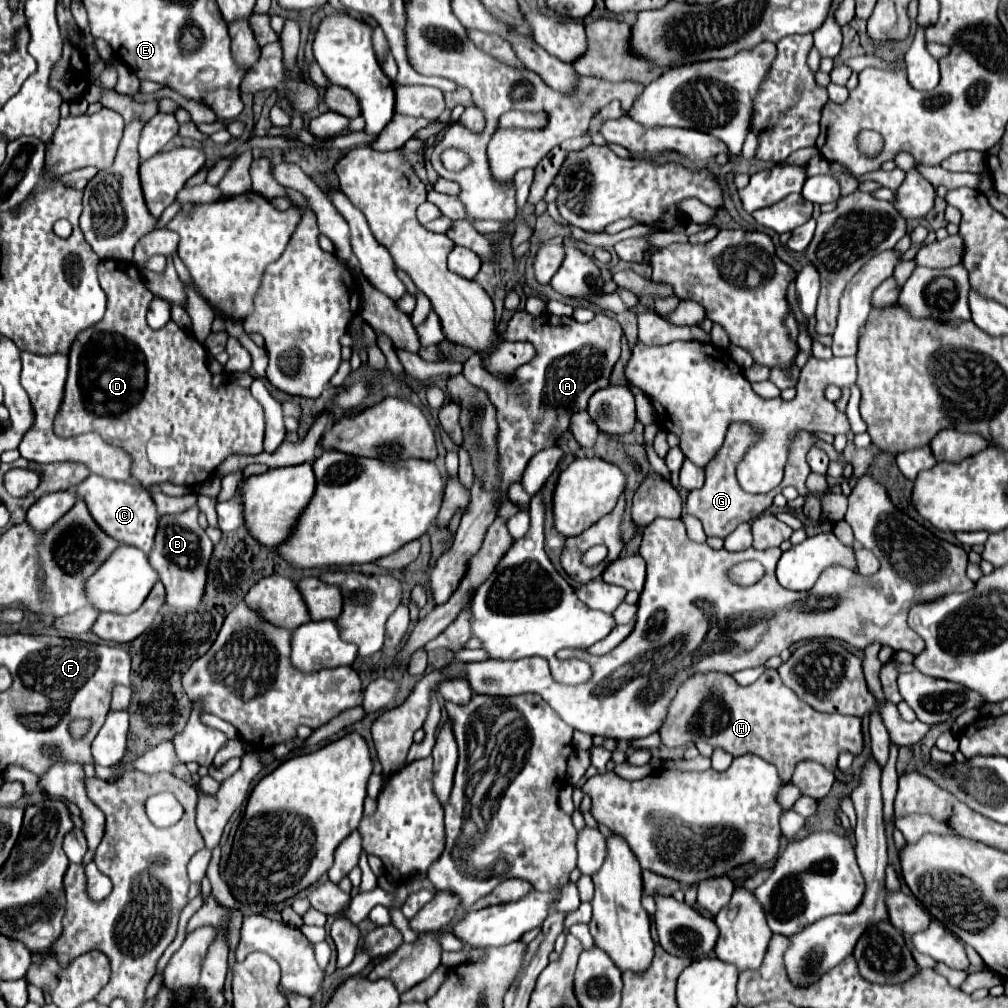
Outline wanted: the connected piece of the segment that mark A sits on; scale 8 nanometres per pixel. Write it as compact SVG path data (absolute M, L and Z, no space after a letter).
M516 311L512 319L508 321L508 329L504 331L504 339L508 341L528 341L536 347L536 355L532 361L522 365L510 381L504 381L500 377L490 375L484 365L482 365L482 355L472 355L464 363L462 375L470 381L476 383L478 387L484 387L496 405L498 411L498 425L500 425L500 435L498 435L498 453L500 453L500 473L502 473L502 485L500 491L508 493L508 487L516 481L522 479L522 473L538 451L552 447L558 443L558 439L568 431L570 425L570 415L572 411L582 411L588 405L588 399L592 397L594 391L604 389L610 385L610 373L614 363L620 357L620 339L622 339L622 327L616 319L596 313L592 321L588 323L578 323L572 317L556 317L548 311L542 315L534 317L526 311Z

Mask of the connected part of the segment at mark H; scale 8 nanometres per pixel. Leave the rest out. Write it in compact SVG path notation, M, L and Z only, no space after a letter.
M766 669L760 679L748 687L738 685L732 675L726 673L694 675L694 679L680 685L668 709L668 719L660 727L660 735L662 743L668 747L680 747L702 739L734 757L744 755L746 751L756 753L778 769L784 783L790 781L794 767L800 761L816 761L828 771L834 771L842 751L856 757L864 749L860 717L830 715L812 709L796 699L792 689L780 683L776 669Z

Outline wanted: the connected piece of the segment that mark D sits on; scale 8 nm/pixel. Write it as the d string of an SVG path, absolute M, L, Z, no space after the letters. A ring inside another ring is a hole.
M104 259L98 265L100 285L108 297L108 309L100 323L82 331L70 351L68 377L64 387L64 399L56 413L54 433L58 437L72 437L80 433L98 433L106 443L126 451L132 459L132 477L144 487L154 487L164 481L174 485L198 487L202 481L212 477L216 467L234 453L258 455L262 453L264 439L264 409L252 397L250 389L236 383L224 383L214 387L208 371L208 353L188 331L178 327L172 320L162 329L148 329L146 312L153 294L138 277L138 267L128 263L128 271L114 259ZM156 437L160 441L174 441L178 457L170 467L154 467L148 459L146 445Z

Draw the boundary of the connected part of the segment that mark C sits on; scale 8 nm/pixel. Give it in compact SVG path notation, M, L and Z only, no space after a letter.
M90 475L76 487L76 495L84 499L92 519L96 519L98 527L106 535L110 535L122 545L132 545L142 549L144 553L150 553L154 545L154 531L158 527L158 513L148 489L140 485L130 485L130 483L110 481L98 475Z

